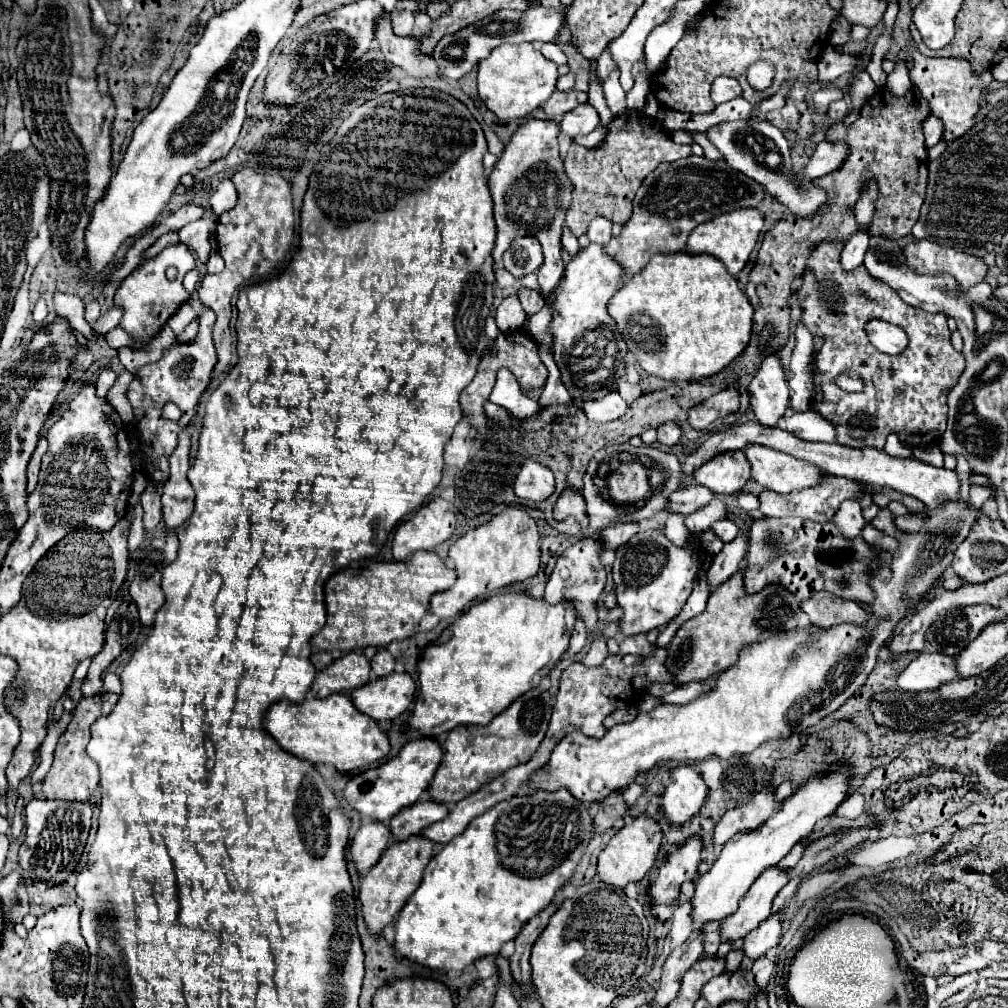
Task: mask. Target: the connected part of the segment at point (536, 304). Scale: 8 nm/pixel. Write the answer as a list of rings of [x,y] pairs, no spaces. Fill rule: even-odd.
[[[530,288],[518,290],[518,296],[520,296],[522,308],[524,308],[526,314],[534,314],[534,312],[538,312],[538,310],[544,306],[544,298],[542,298],[538,292],[530,290]]]

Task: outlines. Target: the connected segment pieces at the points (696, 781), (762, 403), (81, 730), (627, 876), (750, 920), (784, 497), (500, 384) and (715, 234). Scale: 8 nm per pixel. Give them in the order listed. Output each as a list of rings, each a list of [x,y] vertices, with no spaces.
[[[678,766],[672,770],[672,778],[662,796],[662,808],[672,824],[684,824],[698,814],[708,786],[692,766]]]
[[[770,352],[762,358],[750,386],[750,408],[758,422],[764,426],[776,426],[778,418],[786,412],[790,392],[784,378],[784,368],[778,352]]]
[[[78,716],[72,718],[66,732],[60,736],[58,746],[54,750],[54,762],[50,772],[46,774],[42,782],[42,794],[48,800],[76,800],[76,802],[88,802],[88,798],[94,794],[98,784],[98,764],[90,760],[84,752],[90,738],[88,724],[84,724]]]
[[[640,814],[632,818],[630,824],[620,828],[616,836],[608,842],[608,846],[598,856],[598,876],[602,882],[610,886],[624,888],[628,882],[638,882],[646,876],[646,872],[652,868],[656,854],[662,844],[662,828],[660,824],[650,818],[648,814]]]
[[[780,866],[768,868],[756,884],[752,884],[750,892],[746,892],[744,900],[740,900],[738,910],[728,916],[728,920],[722,920],[722,940],[736,940],[744,938],[748,932],[752,932],[764,918],[772,912],[772,902],[778,896],[778,892],[788,884],[790,870],[784,870]]]
[[[824,476],[824,484],[816,484],[816,488],[804,488],[804,490],[798,490],[798,492],[790,492],[790,494],[776,494],[772,490],[762,490],[760,492],[760,512],[764,516],[774,516],[774,518],[784,518],[784,516],[798,516],[802,520],[812,520],[812,522],[818,522],[818,524],[826,524],[832,520],[832,516],[836,514],[838,506],[844,502],[844,500],[860,500],[862,508],[868,508],[872,506],[874,502],[874,492],[866,486],[866,484],[860,484],[856,480],[844,480],[844,478],[838,478],[838,476]]]
[[[506,368],[498,372],[498,380],[490,394],[490,402],[506,408],[518,420],[524,420],[526,416],[536,416],[536,412],[540,412],[540,404],[528,398],[524,392],[520,392],[516,376]]]
[[[756,208],[732,210],[732,212],[726,212],[726,214],[720,214],[720,216],[704,222],[704,224],[700,224],[692,230],[692,234],[688,236],[686,252],[710,254],[710,256],[718,258],[732,276],[736,276],[744,268],[744,264],[748,262],[762,226],[764,226],[764,216]]]

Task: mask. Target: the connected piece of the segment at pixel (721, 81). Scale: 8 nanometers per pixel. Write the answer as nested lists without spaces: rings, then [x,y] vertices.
[[[716,78],[712,84],[712,102],[714,104],[722,104],[726,100],[732,98],[740,98],[742,96],[742,88],[738,84],[738,80],[734,78]]]

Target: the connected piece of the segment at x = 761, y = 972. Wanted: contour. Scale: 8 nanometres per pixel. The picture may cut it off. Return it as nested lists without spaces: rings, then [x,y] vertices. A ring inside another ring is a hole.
[[[768,954],[760,956],[760,960],[754,962],[752,972],[754,972],[754,976],[756,976],[756,986],[758,986],[756,990],[764,990],[764,988],[768,986],[768,980],[770,980],[774,968],[776,968],[774,956],[768,956]]]

